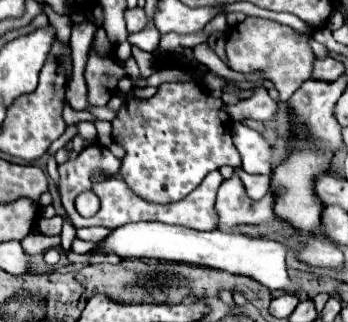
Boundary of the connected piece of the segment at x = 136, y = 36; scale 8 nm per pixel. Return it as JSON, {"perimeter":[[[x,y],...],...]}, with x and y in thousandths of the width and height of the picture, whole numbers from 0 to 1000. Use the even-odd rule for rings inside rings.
{"perimeter":[[[431,62],[431,87],[425,93],[408,93],[408,99],[368,106],[368,130],[414,161],[443,161],[454,149],[454,130],[460,130],[460,99],[443,93],[443,68]]]}

